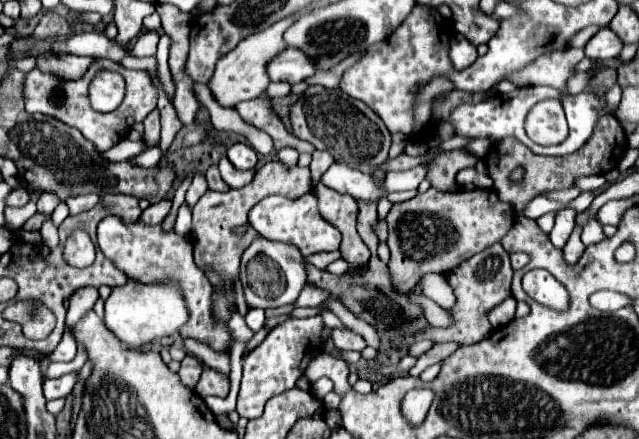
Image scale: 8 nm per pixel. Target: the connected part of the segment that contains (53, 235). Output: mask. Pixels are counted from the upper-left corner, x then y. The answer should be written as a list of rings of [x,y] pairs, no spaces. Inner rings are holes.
[[[47,219],[47,221],[43,223],[43,227],[41,227],[41,241],[43,241],[43,245],[47,245],[47,247],[57,247],[57,243],[59,243],[57,227],[53,225],[51,219]]]

